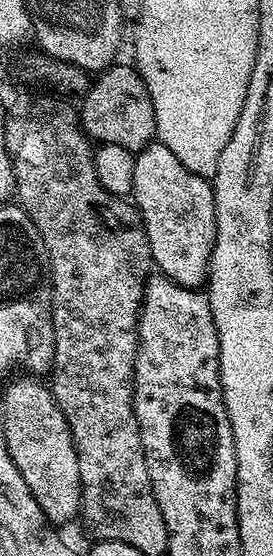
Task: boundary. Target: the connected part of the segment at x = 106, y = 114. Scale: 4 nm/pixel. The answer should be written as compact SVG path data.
M114 64L100 71L80 102L81 128L94 143L119 144L136 152L156 139L155 104L151 104L147 84L143 84L141 74L132 65Z

